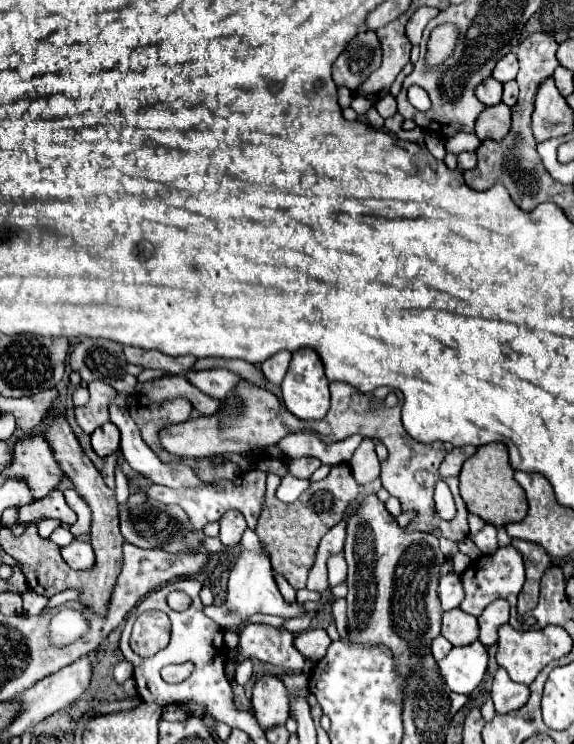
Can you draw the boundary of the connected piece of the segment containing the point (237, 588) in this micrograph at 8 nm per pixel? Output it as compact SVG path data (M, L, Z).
M247 529L243 533L241 553L237 557L235 567L231 569L231 575L229 575L229 593L227 593L225 605L204 606L204 613L209 615L209 618L213 619L215 623L219 623L223 629L229 629L229 627L241 629L251 619L251 615L255 615L255 613L269 613L269 615L277 615L277 617L283 617L283 619L307 615L307 611L303 609L301 603L297 603L297 601L287 603L283 599L283 595L279 593L277 583L275 583L273 573L271 573L269 557L263 553L261 541L257 539L257 533L253 529Z

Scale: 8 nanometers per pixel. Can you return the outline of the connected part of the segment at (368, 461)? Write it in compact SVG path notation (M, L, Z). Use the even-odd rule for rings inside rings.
M364 438L349 461L351 473L359 485L375 481L381 473L381 463L375 452L375 442Z

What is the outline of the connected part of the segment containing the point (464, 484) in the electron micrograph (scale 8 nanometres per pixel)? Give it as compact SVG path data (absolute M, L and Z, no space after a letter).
M503 443L479 447L473 457L463 463L459 475L459 493L467 505L467 511L479 515L485 523L503 527L507 523L519 523L527 515L527 497L521 485L513 477L513 467L509 465L509 453Z

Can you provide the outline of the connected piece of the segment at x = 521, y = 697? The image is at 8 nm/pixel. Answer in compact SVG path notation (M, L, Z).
M499 669L493 677L491 699L495 703L497 713L509 713L521 709L529 699L529 687L523 683L515 683L509 679L505 669Z

